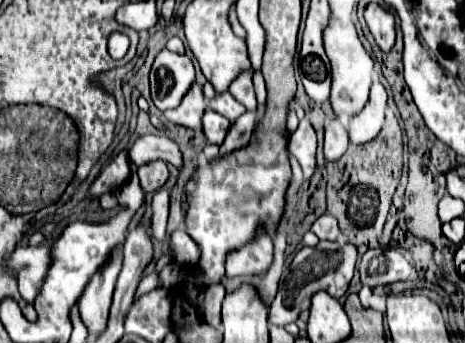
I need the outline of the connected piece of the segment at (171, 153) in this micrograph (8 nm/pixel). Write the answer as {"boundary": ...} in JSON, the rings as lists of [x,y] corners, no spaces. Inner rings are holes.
{"boundary":[[[141,135],[129,149],[129,157],[135,165],[143,165],[149,159],[163,159],[173,163],[179,171],[183,169],[183,155],[179,145],[165,135]]]}

